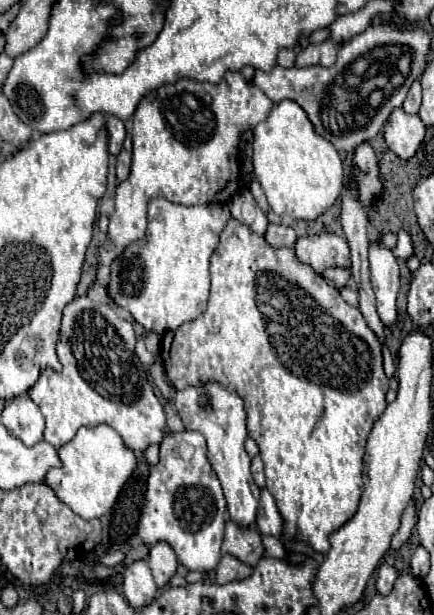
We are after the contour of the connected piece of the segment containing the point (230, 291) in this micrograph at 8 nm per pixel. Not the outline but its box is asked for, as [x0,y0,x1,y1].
[161,218,389,554]

